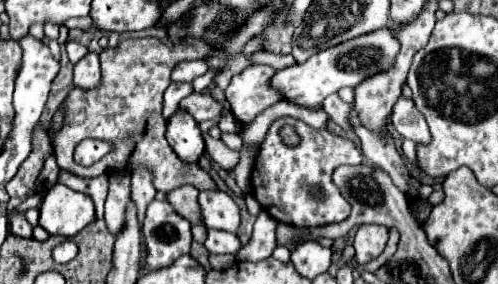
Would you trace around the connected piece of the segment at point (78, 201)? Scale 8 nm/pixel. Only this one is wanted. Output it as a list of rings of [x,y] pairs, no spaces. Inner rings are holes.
[[[64,184],[52,186],[40,206],[40,226],[48,234],[74,236],[96,218],[92,198]]]

